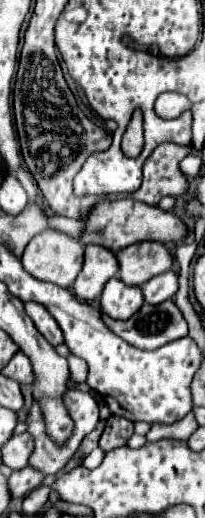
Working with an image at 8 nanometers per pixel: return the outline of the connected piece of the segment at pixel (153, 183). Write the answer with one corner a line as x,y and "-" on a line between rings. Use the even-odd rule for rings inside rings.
161,143
143,167
141,189
130,194
133,199
147,205
157,205
163,195
183,195
189,187
187,179
179,171
179,161
189,155
189,147
177,147
177,143

